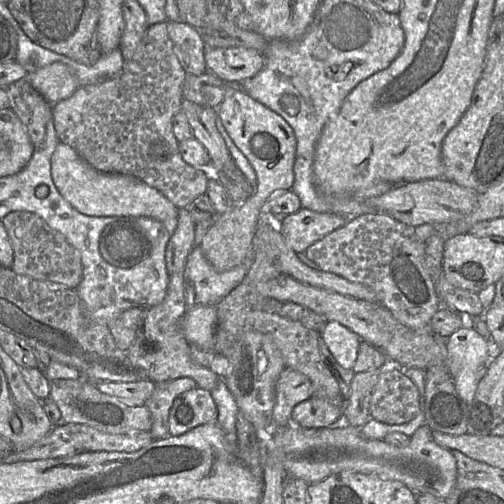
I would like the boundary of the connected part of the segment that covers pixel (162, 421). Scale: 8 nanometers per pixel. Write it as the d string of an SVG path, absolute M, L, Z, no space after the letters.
M187 377L156 384L152 395L145 402L153 420L149 432L154 439L170 436L169 414L175 399L196 387L198 387L197 383Z

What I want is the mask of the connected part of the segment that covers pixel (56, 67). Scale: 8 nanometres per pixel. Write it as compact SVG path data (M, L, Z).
M55 62L28 73L24 78L52 106L70 98L80 88L71 69Z

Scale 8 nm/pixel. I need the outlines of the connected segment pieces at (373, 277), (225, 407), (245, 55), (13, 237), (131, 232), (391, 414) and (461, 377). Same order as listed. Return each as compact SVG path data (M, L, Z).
M367 213L367 214L358 215L352 219L349 219L344 226L332 231L331 233L326 235L324 238L322 238L321 240L317 241L316 243L308 247L308 249L305 251L305 254L308 259L310 259L316 264L318 269L325 271L325 272L333 273L335 275L345 278L348 281L364 284L368 286L369 288L371 288L377 294L379 303L382 306L384 306L386 309L391 311L393 316L406 327L416 332L428 332L429 333L431 332L431 328L430 328L431 319L434 316L434 314L438 312L438 310L440 309L441 299L435 289L435 286L433 284L433 281L428 271L426 270L425 252L426 252L426 240L421 240L416 235L416 227L404 224L403 222L387 214Z
M220 379L217 386L211 390L211 395L217 406L217 424L220 425L219 427L224 431L227 438L237 445L236 417L239 407L223 379Z
M205 46L204 59L209 72L232 82L242 82L256 76L265 64L263 54L241 46L228 48Z
M15 211L2 219L13 247L15 273L35 280L54 282L76 289L82 280L82 262L79 251L59 232L49 227L34 213Z
M115 221L103 230L99 251L109 264L128 269L146 260L152 245L146 232L135 222Z
M389 362L372 391L371 417L387 424L403 424L414 419L419 410L419 392L414 382L406 370Z
M470 323L446 339L448 369L459 396L469 404L494 357L491 339L481 336Z

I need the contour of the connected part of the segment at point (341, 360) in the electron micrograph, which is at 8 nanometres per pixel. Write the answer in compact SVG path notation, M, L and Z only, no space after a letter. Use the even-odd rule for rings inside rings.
M328 321L321 330L328 349L337 363L345 369L353 369L361 339L350 328L338 321Z

